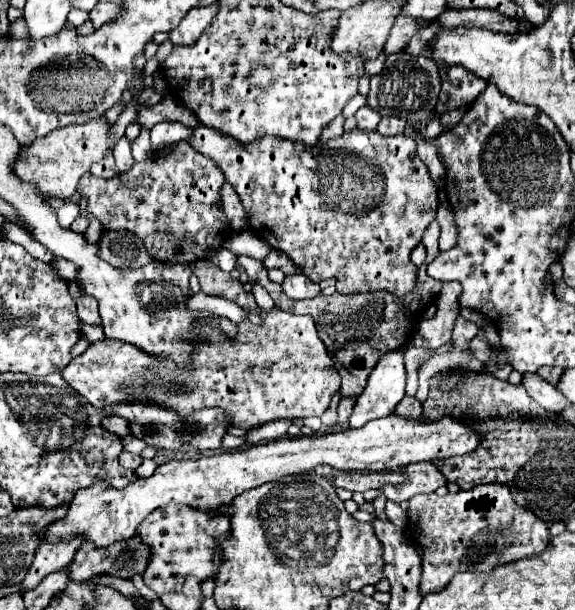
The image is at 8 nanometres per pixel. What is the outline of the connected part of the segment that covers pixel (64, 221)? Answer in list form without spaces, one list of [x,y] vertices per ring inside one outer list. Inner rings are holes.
[[[66,202],[66,204],[56,212],[62,228],[70,228],[70,224],[74,222],[74,218],[76,218],[78,214],[80,214],[80,212],[78,212],[78,204],[74,204],[74,202]]]

